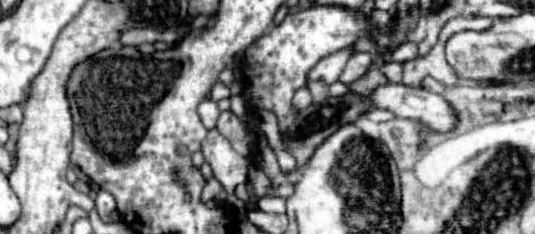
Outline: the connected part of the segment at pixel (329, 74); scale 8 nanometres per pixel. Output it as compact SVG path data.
M349 45L337 53L331 53L327 57L323 57L311 71L309 71L309 79L311 81L325 81L325 83L335 83L345 67L345 63L349 61L349 57L355 53L355 49Z

